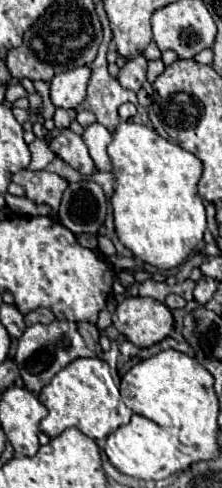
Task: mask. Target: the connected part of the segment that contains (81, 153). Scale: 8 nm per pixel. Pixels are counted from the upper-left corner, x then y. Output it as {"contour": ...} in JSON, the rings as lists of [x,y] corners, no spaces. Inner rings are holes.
{"contour":[[[69,128],[61,130],[61,134],[51,140],[51,150],[61,160],[65,160],[69,166],[79,170],[81,174],[91,174],[95,170],[93,160],[91,160],[89,152],[87,152],[87,146],[85,146],[83,138],[79,134],[71,132]]]}

